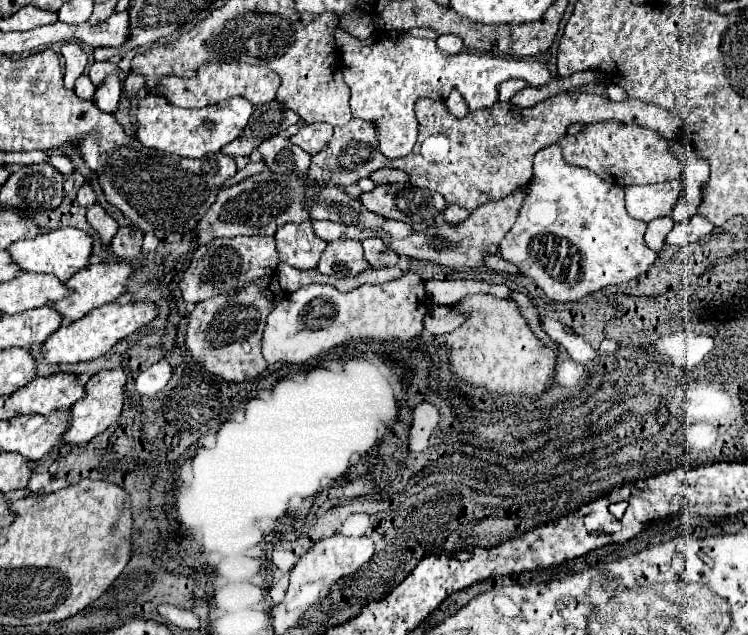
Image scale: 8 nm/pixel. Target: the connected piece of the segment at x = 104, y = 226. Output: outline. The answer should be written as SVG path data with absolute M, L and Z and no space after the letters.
M97 202L97 204L93 204L93 206L87 210L87 222L91 224L93 230L99 232L99 236L101 236L101 240L103 240L103 246L109 246L111 238L115 236L117 228L119 228L119 224L115 222L115 218L113 218L111 214L107 214L105 208Z

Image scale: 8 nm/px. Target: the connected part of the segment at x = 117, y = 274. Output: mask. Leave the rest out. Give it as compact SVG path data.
M105 262L105 264L91 264L79 272L75 272L75 276L67 282L67 288L71 288L71 296L65 296L63 300L59 300L59 304L55 304L53 308L59 308L59 312L63 312L65 324L75 322L79 318L83 318L87 312L91 312L93 308L99 308L103 304L109 304L113 300L117 300L121 294L125 294L127 290L127 280L133 274L133 266L127 262Z

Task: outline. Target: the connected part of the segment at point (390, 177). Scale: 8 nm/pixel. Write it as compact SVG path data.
M381 168L381 170L377 170L377 172L371 174L371 180L373 180L375 184L385 184L385 182L407 182L409 176L407 176L407 172L403 172L403 170Z

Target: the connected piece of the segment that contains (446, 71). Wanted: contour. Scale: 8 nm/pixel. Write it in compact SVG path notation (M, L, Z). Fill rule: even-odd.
M345 28L333 30L337 50L341 52L341 70L351 88L353 118L371 122L377 128L379 152L389 160L407 156L417 142L419 125L413 106L417 98L445 100L451 90L459 90L471 110L487 108L497 102L499 82L509 78L523 78L531 86L541 86L553 80L553 74L541 62L497 58L491 54L459 52L447 54L437 48L433 40L415 38L407 32L377 30L369 38L359 40Z

